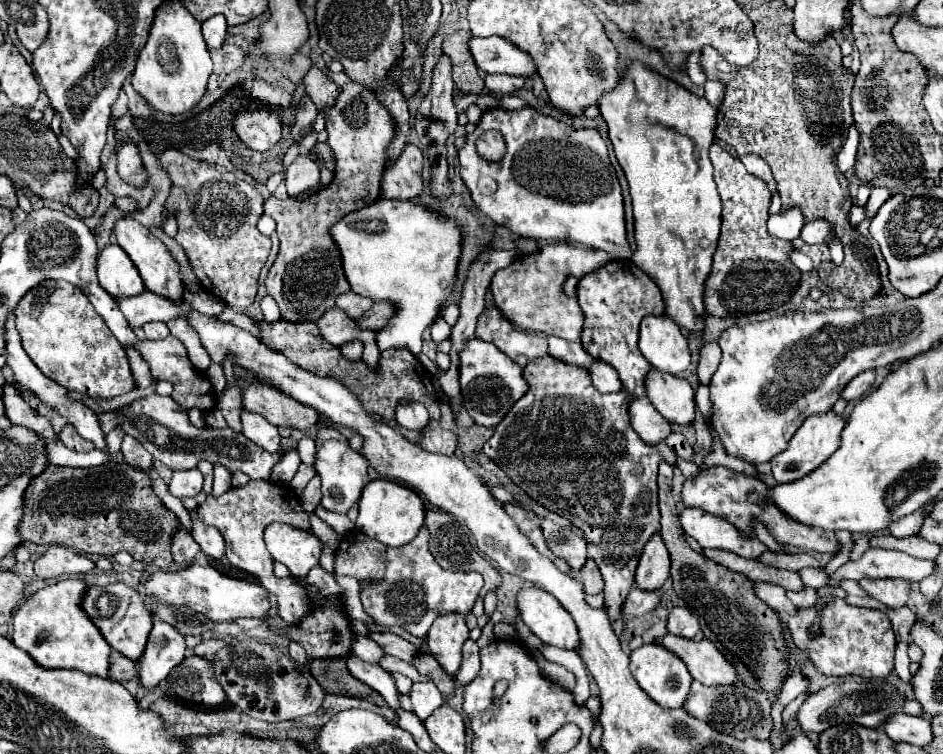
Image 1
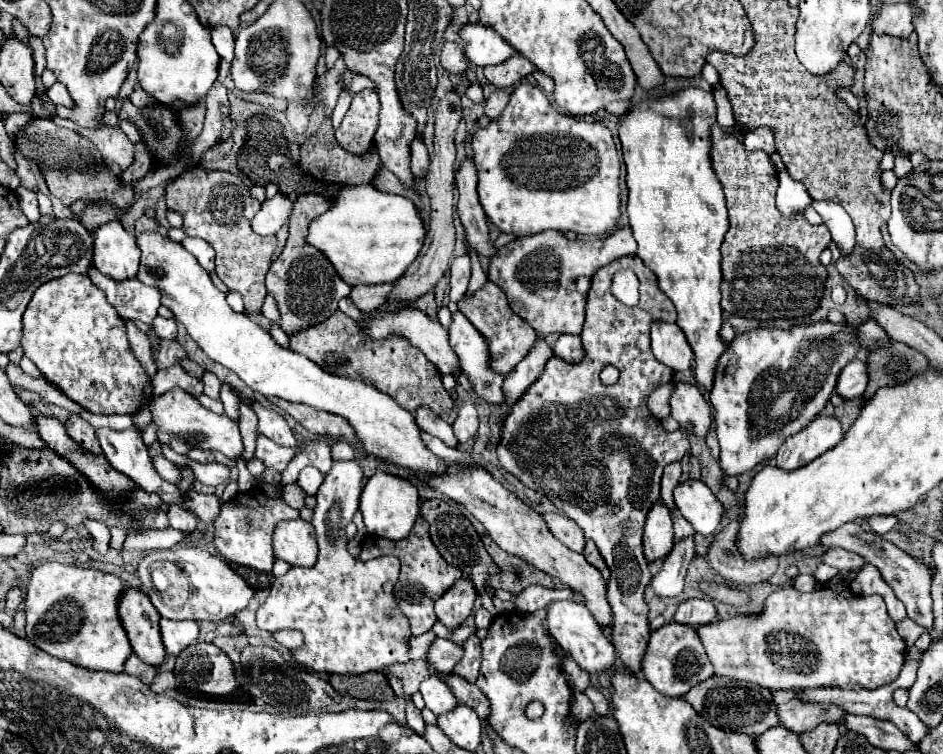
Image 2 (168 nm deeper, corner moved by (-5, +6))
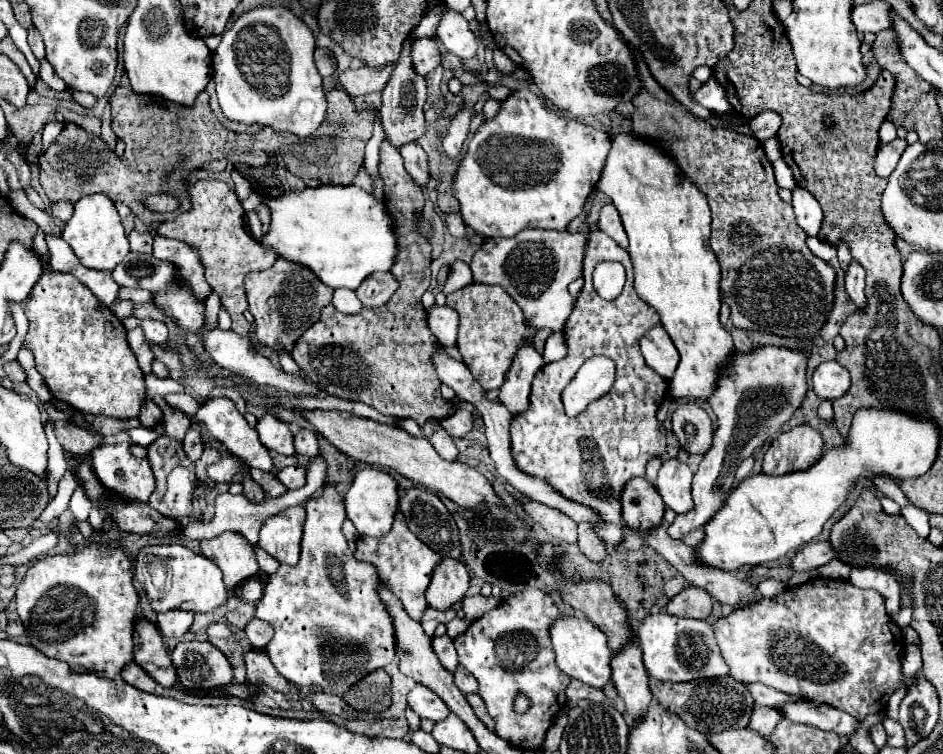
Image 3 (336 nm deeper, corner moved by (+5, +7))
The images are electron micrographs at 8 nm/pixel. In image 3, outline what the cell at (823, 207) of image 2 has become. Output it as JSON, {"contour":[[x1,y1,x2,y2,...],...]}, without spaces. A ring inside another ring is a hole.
{"contour":[[795,186,793,188,793,208,795,208,795,216,797,216,797,224,809,234,809,236,817,236,823,224,823,210,821,204,809,194,809,190]]}

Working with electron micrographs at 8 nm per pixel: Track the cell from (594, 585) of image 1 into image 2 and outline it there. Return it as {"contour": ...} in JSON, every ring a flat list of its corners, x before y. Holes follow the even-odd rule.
{"contour":[[587,541,583,555,585,555,585,559,587,559,593,567,597,567,597,569,601,571,603,579,609,581,609,569,607,569,607,563,603,561,603,557,601,557,601,553,599,553,599,549,597,549,597,545,595,545,593,541]]}

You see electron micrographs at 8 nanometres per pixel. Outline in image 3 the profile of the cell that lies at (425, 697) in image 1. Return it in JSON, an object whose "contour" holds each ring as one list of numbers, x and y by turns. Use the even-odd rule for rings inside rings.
{"contour":[[417,684,407,694,407,702,421,718,429,718,429,720,437,722,437,720,443,720,449,714,447,704,433,690,425,688,423,684]]}

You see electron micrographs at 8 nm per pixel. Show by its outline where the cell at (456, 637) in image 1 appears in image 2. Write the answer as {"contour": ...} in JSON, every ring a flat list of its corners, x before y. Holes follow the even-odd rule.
{"contour":[[461,577,461,581,455,581,455,585,451,585,451,589,447,589,447,593,439,597,439,601,435,601,437,619,447,629,459,627,471,615,475,597,477,593,475,585,471,585,471,579]]}

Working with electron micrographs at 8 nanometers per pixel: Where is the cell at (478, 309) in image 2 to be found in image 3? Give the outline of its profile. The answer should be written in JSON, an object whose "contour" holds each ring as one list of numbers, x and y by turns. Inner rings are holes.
{"contour":[[469,284,449,294,447,306,451,306,461,318,457,348,463,356,463,362,483,386,483,390,497,390,503,384,509,364,523,338,531,334,531,330,525,326,521,308,503,288,487,284]]}

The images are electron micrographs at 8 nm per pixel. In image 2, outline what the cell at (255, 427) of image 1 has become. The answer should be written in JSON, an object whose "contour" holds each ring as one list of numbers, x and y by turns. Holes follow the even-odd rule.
{"contour":[[255,403,253,409,255,409,257,417,259,417,259,433,273,439,277,445,297,447,297,439,295,439,291,427,287,425,287,421,285,421,285,417,281,413,277,413,275,409,265,409,259,403]]}

